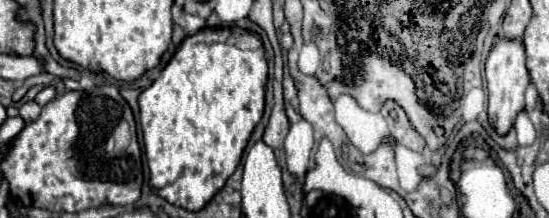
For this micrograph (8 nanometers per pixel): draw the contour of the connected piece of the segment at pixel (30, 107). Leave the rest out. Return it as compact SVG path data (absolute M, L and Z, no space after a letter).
M25 101L21 107L19 107L19 115L25 119L25 121L35 121L41 113L41 107L35 103L35 101Z

